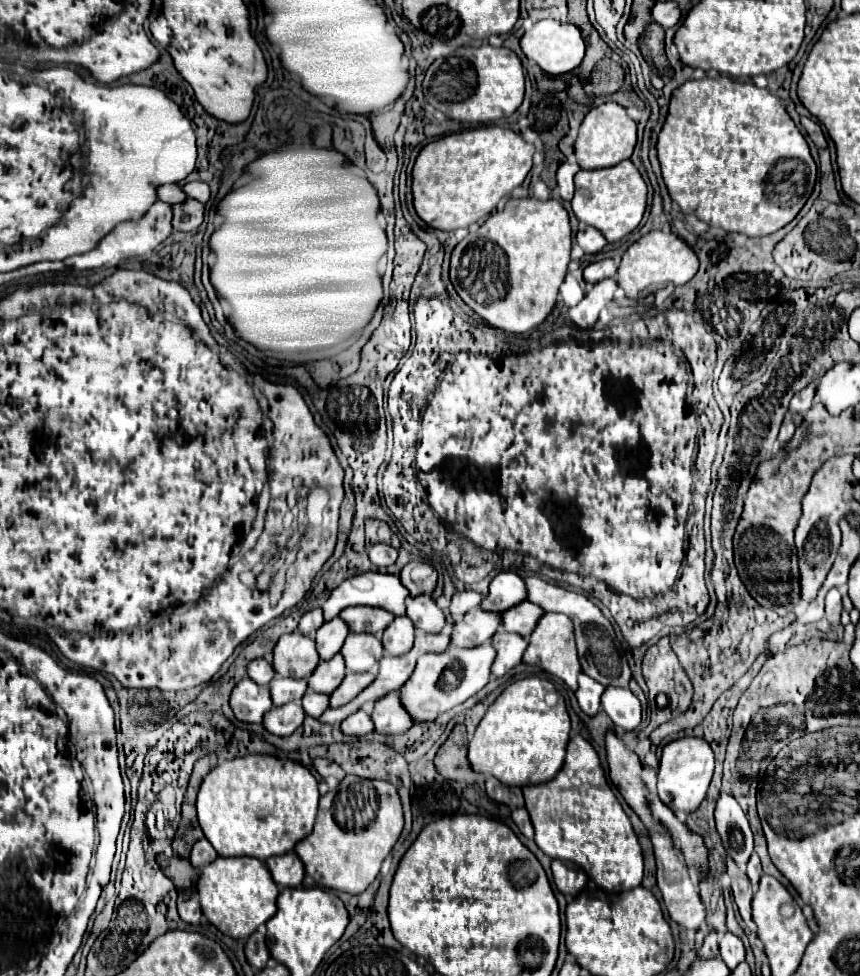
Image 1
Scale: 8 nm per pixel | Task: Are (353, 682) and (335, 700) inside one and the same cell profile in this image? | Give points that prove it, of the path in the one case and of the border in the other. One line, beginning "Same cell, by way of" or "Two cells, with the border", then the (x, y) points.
Same cell, by way of (342, 690)

